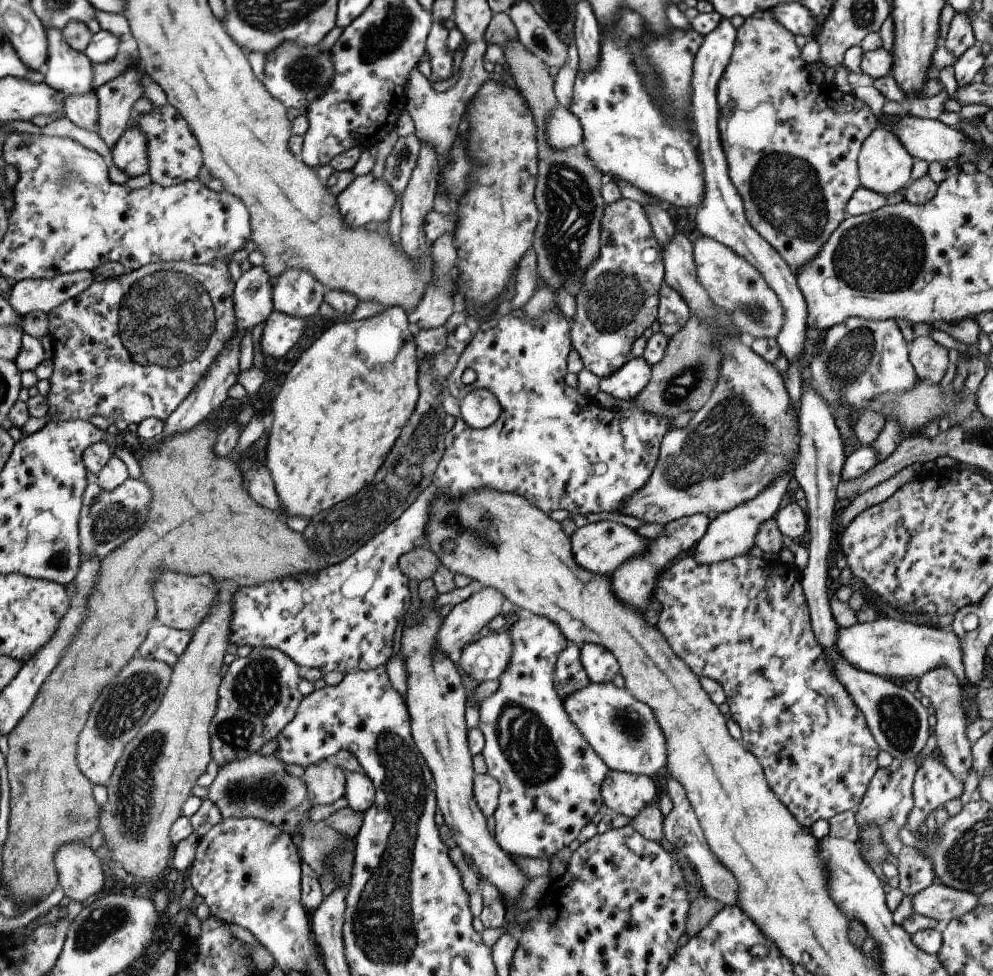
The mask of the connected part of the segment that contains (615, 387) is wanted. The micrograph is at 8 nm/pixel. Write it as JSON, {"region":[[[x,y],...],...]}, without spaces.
{"region":[[[632,357],[619,370],[599,378],[598,390],[620,401],[633,400],[645,388],[649,372],[651,367],[643,358]]]}

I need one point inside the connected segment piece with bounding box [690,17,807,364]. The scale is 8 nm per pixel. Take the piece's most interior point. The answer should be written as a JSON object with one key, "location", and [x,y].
{"location":[720,216]}

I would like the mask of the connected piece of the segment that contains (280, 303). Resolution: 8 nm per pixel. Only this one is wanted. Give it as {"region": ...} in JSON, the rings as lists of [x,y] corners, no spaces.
{"region":[[[287,268],[273,280],[270,291],[273,311],[303,319],[317,312],[326,289],[309,272]]]}

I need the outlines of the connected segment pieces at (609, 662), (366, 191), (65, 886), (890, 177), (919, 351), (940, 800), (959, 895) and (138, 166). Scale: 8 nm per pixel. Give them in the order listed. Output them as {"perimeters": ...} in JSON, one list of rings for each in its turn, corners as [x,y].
{"perimeters":[[[[583,643],[579,647],[579,662],[591,683],[609,682],[619,671],[615,657],[595,643]]],[[[367,173],[356,176],[336,196],[335,204],[345,228],[363,227],[367,222],[381,225],[383,220],[389,220],[391,208],[395,206],[395,194],[382,178],[373,178]]],[[[70,841],[57,846],[52,854],[58,887],[73,902],[102,894],[104,873],[101,862],[89,845]]],[[[880,126],[863,140],[857,157],[858,179],[863,188],[877,194],[891,194],[903,186],[907,186],[911,172],[912,156],[897,142],[897,138]]],[[[929,335],[913,338],[909,343],[908,359],[916,378],[938,384],[947,369],[947,351]]],[[[935,753],[925,756],[912,780],[913,804],[904,830],[910,833],[919,832],[919,827],[937,806],[943,807],[944,802],[961,796],[963,786],[964,784],[953,778],[953,774]]],[[[933,883],[911,898],[912,912],[941,922],[963,916],[977,904],[977,895]]],[[[127,126],[110,150],[113,166],[129,178],[147,173],[148,144],[137,126]]]]}

